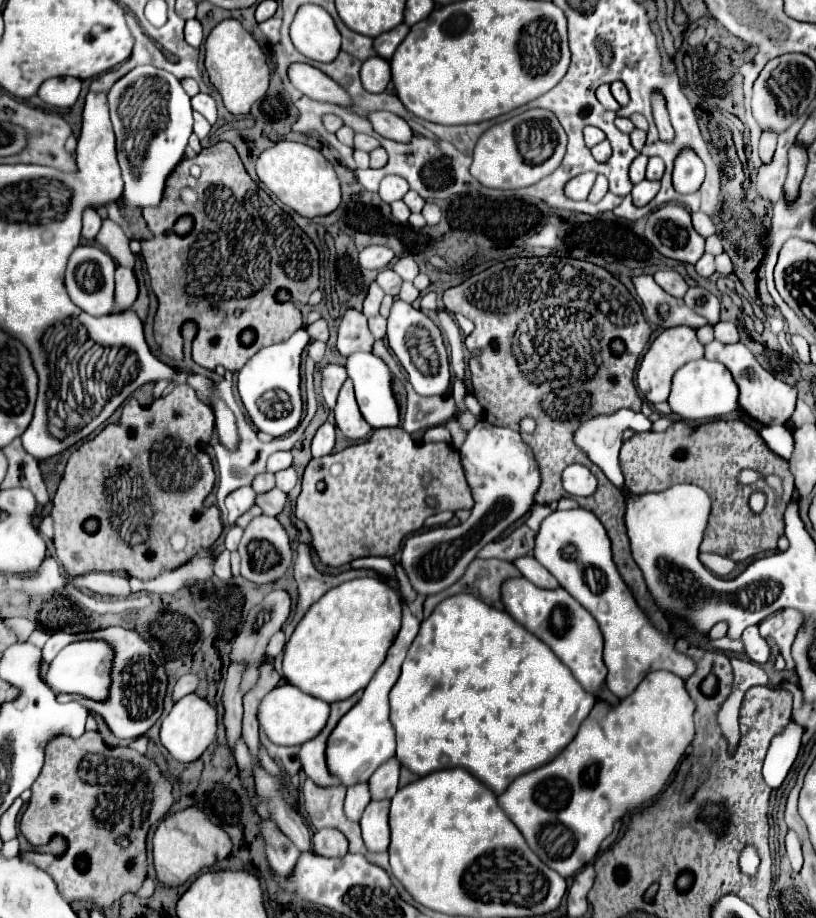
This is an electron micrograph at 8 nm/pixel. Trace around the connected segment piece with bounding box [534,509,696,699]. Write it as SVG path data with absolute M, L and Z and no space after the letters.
M572 509L548 515L536 535L534 557L556 577L560 587L564 587L596 617L604 638L603 661L608 667L606 683L616 697L622 699L630 695L638 683L655 670L668 669L684 681L696 671L694 659L678 653L674 637L666 637L650 623L646 613L634 601L630 589L626 601L626 583L612 561L606 529L594 513L586 509Z

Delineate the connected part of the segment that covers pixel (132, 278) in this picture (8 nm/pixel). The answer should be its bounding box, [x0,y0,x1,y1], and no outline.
[116,267,138,311]

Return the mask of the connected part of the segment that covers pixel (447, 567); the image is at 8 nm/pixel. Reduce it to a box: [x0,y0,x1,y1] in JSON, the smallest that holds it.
[402,421,540,595]

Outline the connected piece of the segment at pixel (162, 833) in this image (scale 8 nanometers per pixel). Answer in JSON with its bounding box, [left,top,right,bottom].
[152,807,232,887]

